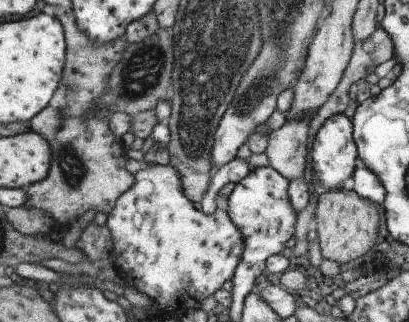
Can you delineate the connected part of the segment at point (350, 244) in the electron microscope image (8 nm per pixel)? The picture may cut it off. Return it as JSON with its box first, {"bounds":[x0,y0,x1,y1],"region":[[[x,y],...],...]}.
{"bounds":[312,188,378,264],"region":[[[351,188],[325,191],[318,197],[312,234],[318,244],[322,258],[338,264],[356,260],[366,254],[378,242],[378,210],[376,203],[360,196]]]}

